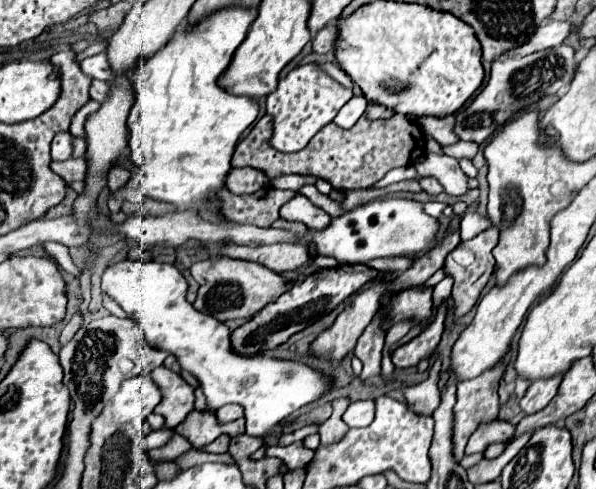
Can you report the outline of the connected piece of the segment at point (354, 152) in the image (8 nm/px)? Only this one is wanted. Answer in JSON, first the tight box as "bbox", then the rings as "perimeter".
{"bbox":[233,114,425,190],"perimeter":[[[265,114],[253,130],[237,144],[233,154],[233,168],[251,166],[263,170],[269,178],[281,178],[287,174],[313,174],[317,178],[329,180],[335,190],[351,190],[351,188],[367,188],[379,182],[391,168],[411,166],[425,154],[425,136],[417,122],[409,120],[403,114],[393,114],[391,118],[369,120],[361,116],[359,122],[345,130],[335,124],[321,128],[307,148],[295,154],[275,152],[269,146],[271,138],[273,117]]]}

